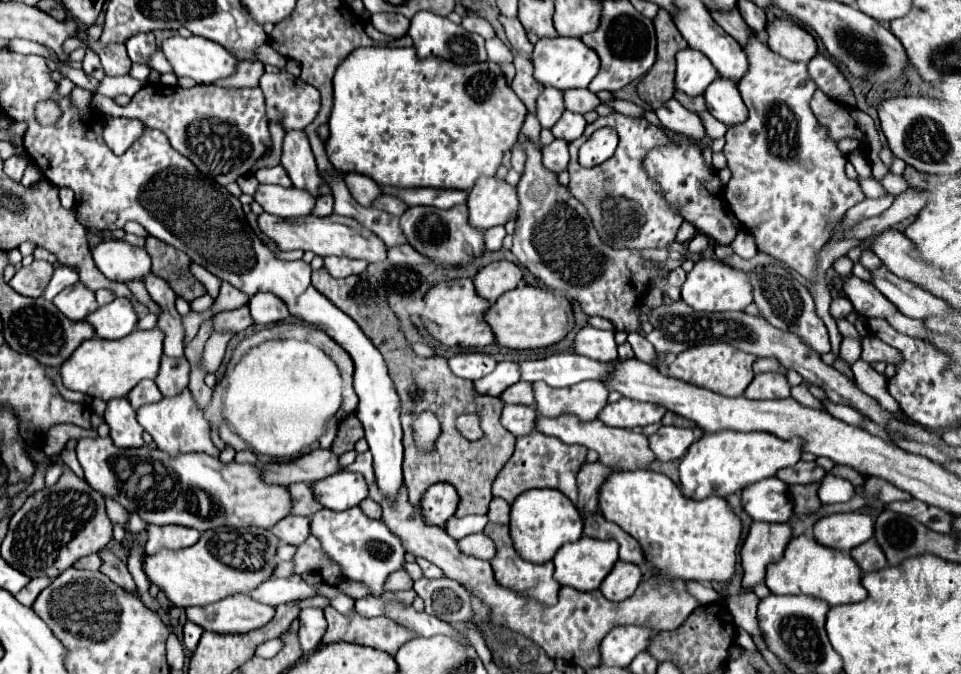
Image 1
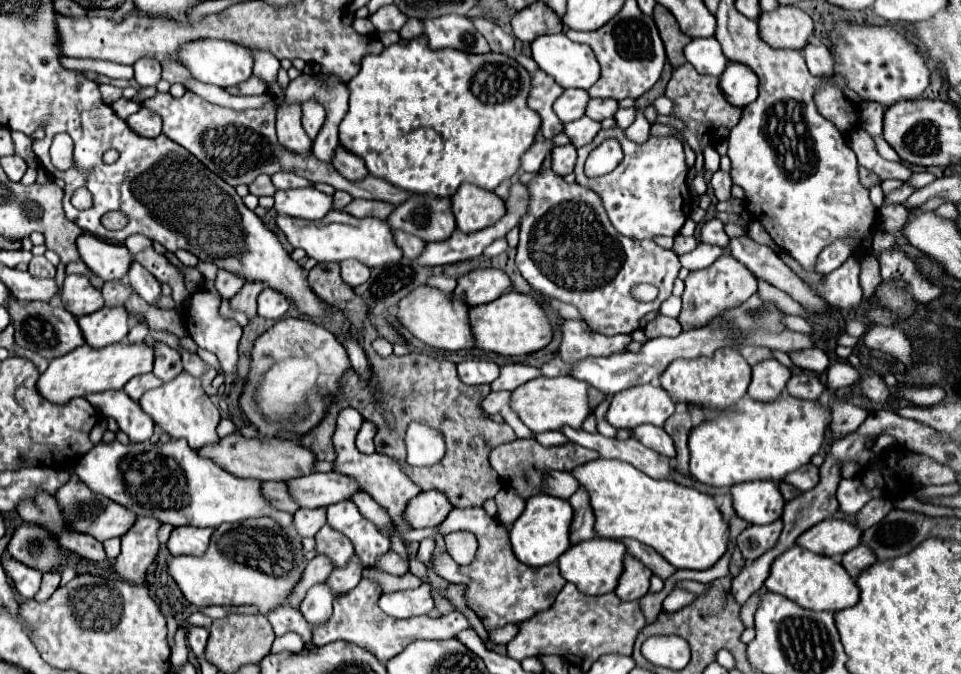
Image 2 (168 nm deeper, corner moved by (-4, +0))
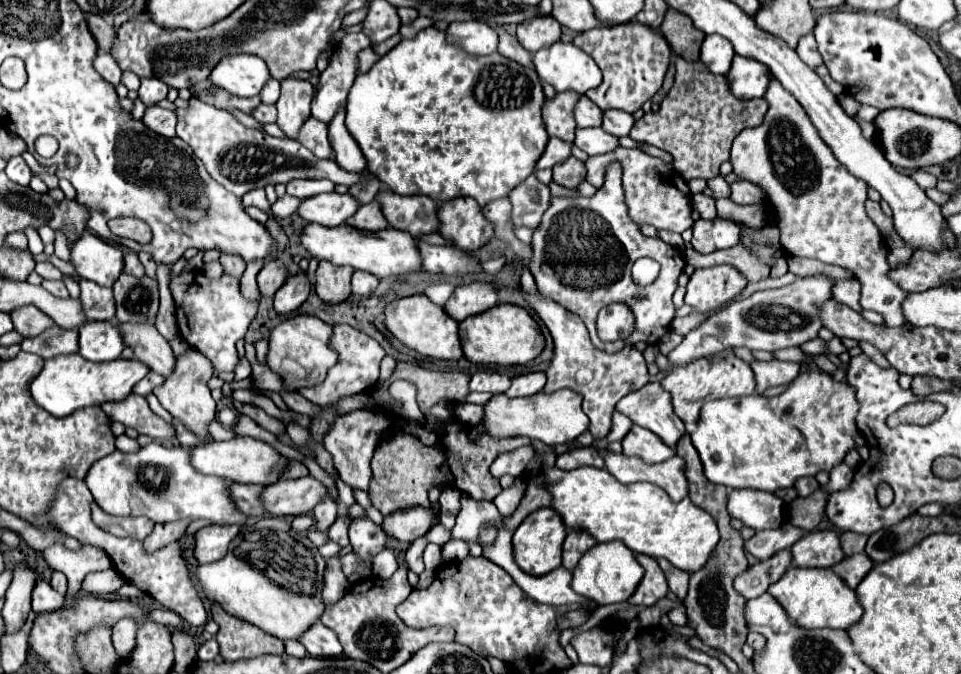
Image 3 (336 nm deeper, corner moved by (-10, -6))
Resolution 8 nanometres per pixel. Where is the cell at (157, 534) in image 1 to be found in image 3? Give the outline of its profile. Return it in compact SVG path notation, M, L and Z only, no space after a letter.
M209 525L195 535L195 557L203 563L213 563L227 553L231 539L239 533L239 525Z

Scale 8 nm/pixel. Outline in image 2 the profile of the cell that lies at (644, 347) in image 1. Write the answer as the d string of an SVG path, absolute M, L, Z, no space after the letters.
M660 315L648 322L643 332L648 339L652 339L660 336L676 337L683 332L683 329L677 319Z

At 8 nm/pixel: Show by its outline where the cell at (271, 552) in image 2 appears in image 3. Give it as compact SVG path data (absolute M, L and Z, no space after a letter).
M265 517L255 525L243 525L223 559L199 565L197 579L205 595L231 615L247 619L281 641L299 641L299 635L325 611L323 571L325 559L317 557L317 547L305 535L295 533L285 519Z

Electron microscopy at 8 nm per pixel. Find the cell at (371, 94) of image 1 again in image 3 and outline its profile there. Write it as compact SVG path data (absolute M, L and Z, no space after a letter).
M427 27L427 29L421 29L413 39L403 39L397 47L393 47L387 55L383 55L371 67L371 71L355 77L355 83L347 97L345 125L347 125L349 133L353 135L353 139L359 143L363 155L367 159L367 169L373 175L377 175L381 179L381 183L385 183L391 191L395 191L399 195L419 195L421 193L421 195L435 199L435 203L443 203L443 201L449 201L455 197L473 197L483 207L489 201L507 197L511 189L515 189L519 183L523 183L535 171L535 163L543 155L547 141L549 141L549 135L545 131L545 123L541 117L543 103L545 103L545 95L541 89L541 79L535 73L535 69L527 69L499 53L491 53L485 57L467 55L467 51L459 51L459 47L455 47L453 43L447 43L445 31Z

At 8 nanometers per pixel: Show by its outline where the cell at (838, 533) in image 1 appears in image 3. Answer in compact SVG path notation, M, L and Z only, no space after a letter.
M811 531L799 539L791 549L793 567L833 567L845 555L841 551L839 535L835 531Z

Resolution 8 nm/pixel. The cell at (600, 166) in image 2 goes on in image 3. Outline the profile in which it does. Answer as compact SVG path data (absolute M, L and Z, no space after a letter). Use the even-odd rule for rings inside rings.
M612 163L607 167L601 189L593 197L553 197L551 207L533 235L533 257L529 269L543 295L555 299L559 305L581 317L597 349L615 353L625 345L635 345L639 341L657 345L659 339L669 333L675 317L671 297L677 289L677 277L685 269L685 257L661 239L645 237L639 231L637 223L629 217L627 205L623 203L621 167L619 163ZM639 257L651 257L661 265L661 273L653 285L639 287L631 281L631 267ZM617 301L627 303L633 309L635 331L627 337L627 341L603 343L597 335L595 319L603 307Z

